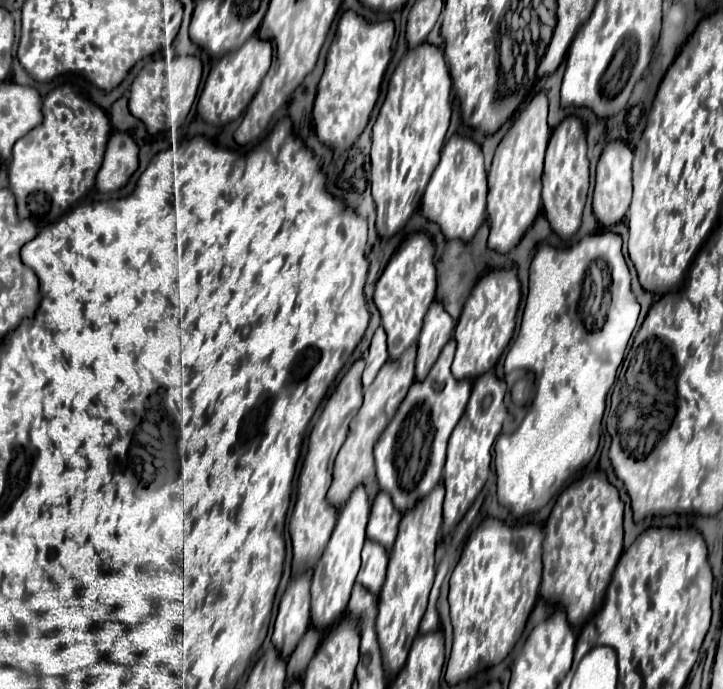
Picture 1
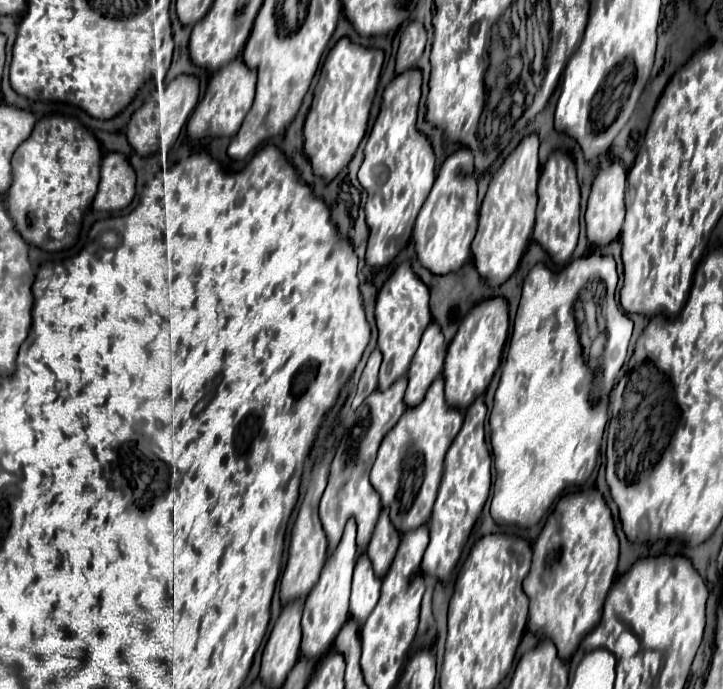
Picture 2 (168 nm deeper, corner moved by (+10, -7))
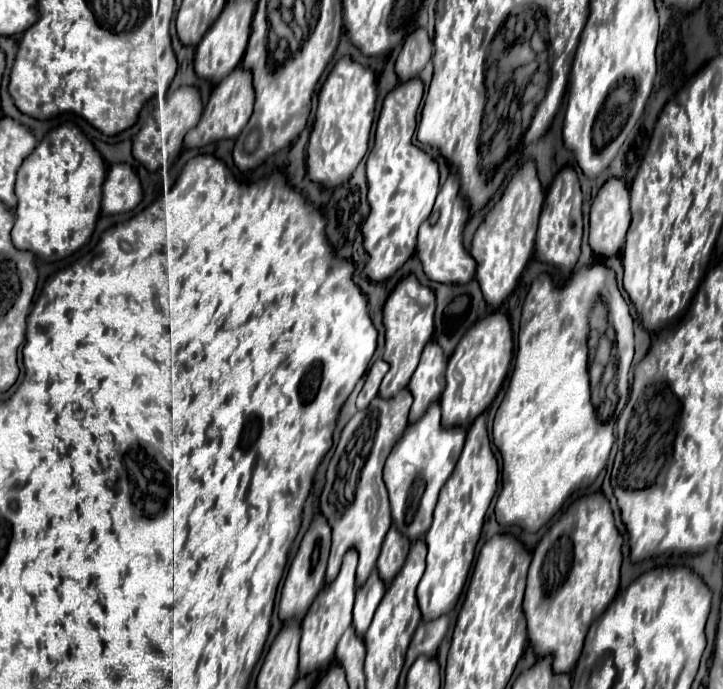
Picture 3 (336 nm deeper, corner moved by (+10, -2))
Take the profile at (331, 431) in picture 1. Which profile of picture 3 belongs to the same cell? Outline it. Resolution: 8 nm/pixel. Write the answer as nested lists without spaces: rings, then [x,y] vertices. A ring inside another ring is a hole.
[[[316,514],[314,520],[310,522],[296,558],[290,564],[288,576],[284,580],[282,588],[282,598],[280,598],[280,620],[302,620],[304,614],[308,612],[314,596],[320,592],[320,586],[324,586],[324,574],[326,574],[326,560],[328,560],[328,550],[330,550],[330,526],[322,514]]]

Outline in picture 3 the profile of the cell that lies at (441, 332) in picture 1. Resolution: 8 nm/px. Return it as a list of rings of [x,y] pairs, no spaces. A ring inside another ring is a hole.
[[[430,340],[420,356],[420,364],[414,370],[412,378],[410,378],[410,392],[414,396],[414,404],[410,408],[410,422],[418,420],[418,416],[422,416],[422,412],[426,412],[428,404],[434,402],[444,386],[444,370],[446,370],[446,356],[442,352],[442,348]]]

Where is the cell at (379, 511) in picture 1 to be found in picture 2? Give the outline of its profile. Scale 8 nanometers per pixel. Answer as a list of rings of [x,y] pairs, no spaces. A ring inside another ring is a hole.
[[[384,509],[380,513],[380,519],[378,519],[378,525],[374,529],[374,535],[372,535],[372,541],[368,545],[368,551],[366,555],[370,557],[372,565],[374,565],[374,573],[382,579],[392,561],[394,561],[394,555],[398,551],[398,545],[400,545],[400,533],[394,529],[394,525],[390,523],[390,517],[388,517],[388,509]]]

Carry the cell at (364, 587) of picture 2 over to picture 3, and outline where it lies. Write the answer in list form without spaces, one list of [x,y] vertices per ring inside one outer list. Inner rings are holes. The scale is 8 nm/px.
[[[374,568],[368,576],[368,580],[356,590],[356,602],[354,602],[354,628],[358,632],[358,636],[366,634],[366,628],[370,626],[370,620],[384,596],[384,582],[378,576],[378,570]]]

